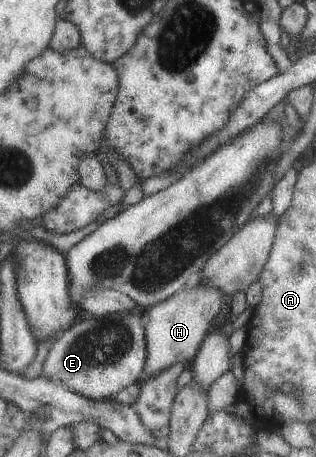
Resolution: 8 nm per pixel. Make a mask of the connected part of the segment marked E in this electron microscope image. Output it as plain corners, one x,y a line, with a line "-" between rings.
141,311
119,313
117,316
92,317
81,316
65,332
62,332
54,341
45,356
41,376
53,383
60,383
71,393
82,398
101,401
117,394
123,388
134,384
143,374
145,364
145,332

